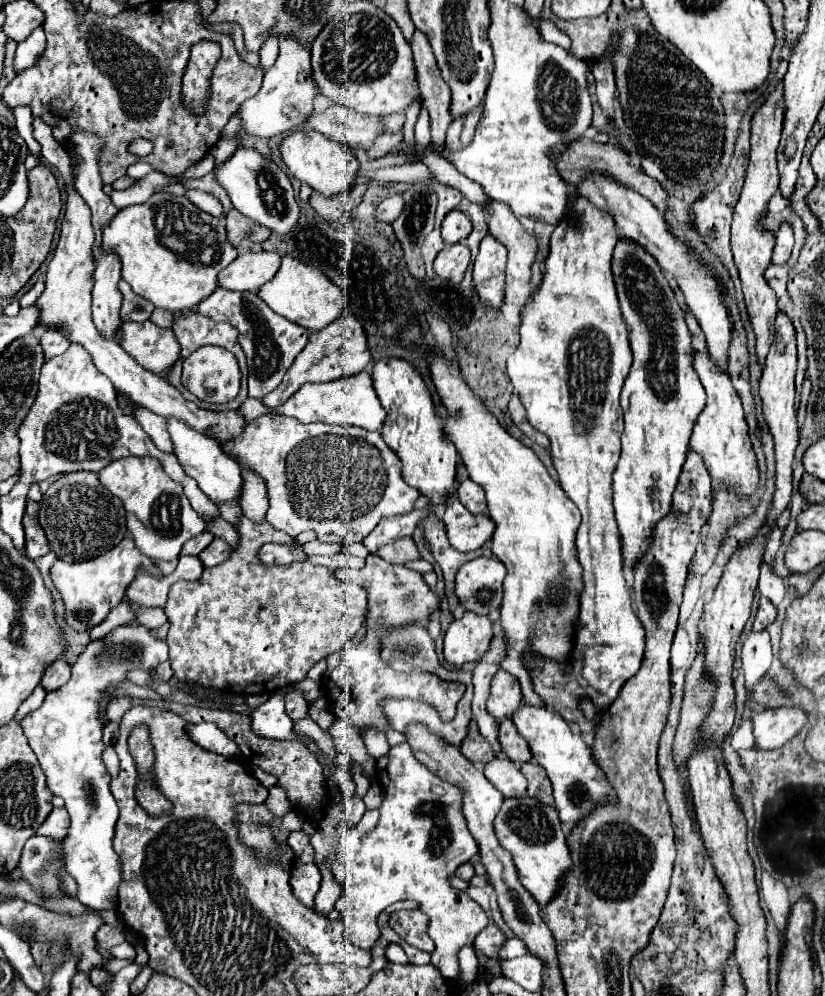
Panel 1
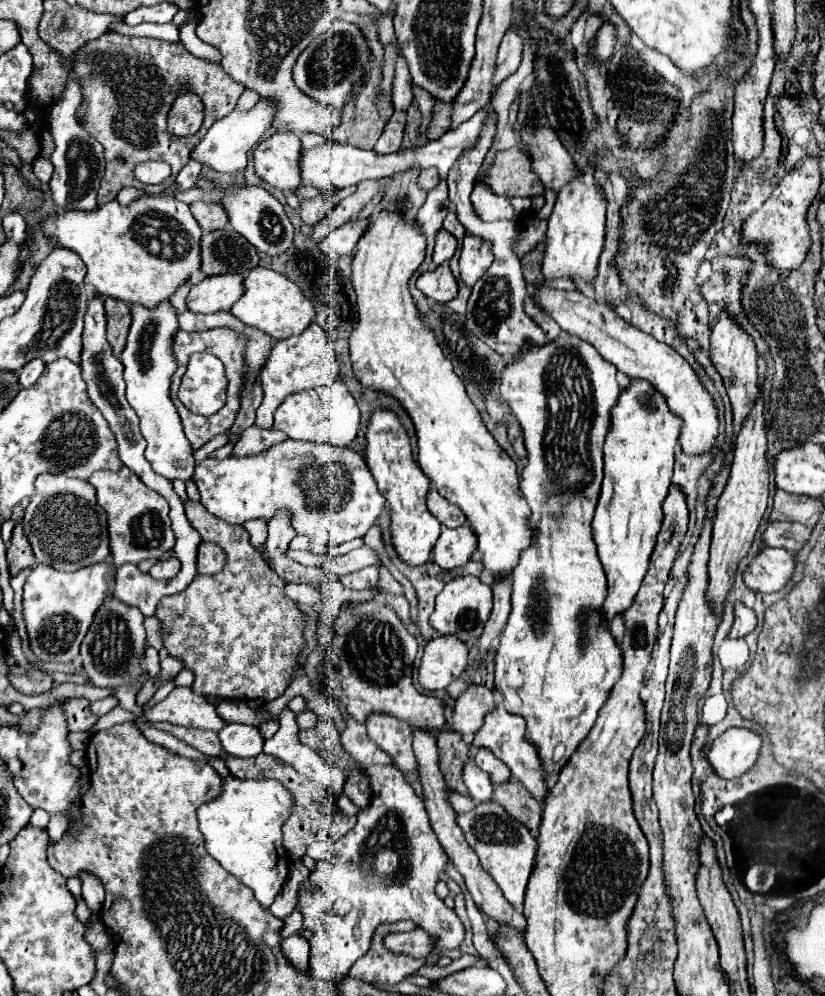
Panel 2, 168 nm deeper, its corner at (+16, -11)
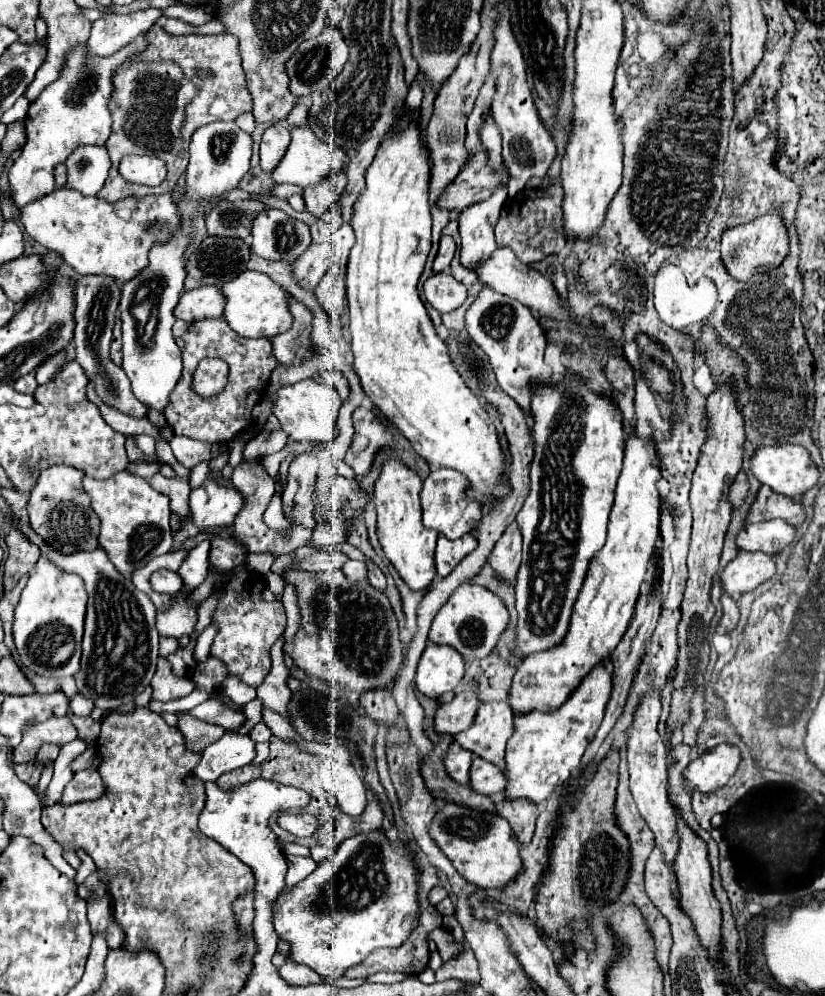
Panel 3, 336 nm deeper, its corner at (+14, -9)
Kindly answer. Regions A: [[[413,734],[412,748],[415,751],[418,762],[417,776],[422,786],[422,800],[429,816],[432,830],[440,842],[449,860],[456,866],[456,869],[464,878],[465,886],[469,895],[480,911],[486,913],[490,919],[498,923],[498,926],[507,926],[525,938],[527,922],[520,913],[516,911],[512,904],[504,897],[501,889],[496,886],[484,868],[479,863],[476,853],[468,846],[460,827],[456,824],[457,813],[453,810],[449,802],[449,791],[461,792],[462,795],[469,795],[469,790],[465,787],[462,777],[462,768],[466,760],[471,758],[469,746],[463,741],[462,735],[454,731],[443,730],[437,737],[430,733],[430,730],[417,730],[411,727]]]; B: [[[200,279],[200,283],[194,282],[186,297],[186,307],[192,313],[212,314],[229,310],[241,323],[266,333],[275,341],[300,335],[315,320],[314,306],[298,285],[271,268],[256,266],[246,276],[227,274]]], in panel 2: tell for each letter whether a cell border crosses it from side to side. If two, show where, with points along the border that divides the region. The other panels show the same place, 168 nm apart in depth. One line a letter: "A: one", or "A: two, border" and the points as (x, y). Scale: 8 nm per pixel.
A: two, border (436, 737), (438, 767), (443, 781), (449, 790)
B: two, border (244, 276), (242, 279), (241, 295), (229, 309)

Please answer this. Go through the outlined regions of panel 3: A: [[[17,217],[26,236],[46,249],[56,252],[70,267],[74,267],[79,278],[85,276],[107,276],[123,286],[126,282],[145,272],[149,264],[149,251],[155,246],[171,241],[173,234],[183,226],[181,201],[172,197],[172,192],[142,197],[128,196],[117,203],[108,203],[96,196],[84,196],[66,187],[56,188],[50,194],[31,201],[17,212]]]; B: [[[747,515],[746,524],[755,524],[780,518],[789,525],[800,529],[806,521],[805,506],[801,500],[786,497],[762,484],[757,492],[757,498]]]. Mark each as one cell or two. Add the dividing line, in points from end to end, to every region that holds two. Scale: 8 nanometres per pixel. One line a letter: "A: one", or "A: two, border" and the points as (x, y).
A: one
B: one

